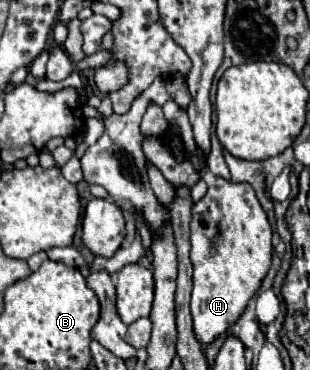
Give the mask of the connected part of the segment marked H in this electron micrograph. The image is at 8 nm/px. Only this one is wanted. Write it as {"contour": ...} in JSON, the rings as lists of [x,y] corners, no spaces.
{"contour":[[[217,178],[205,198],[193,206],[191,220],[191,316],[195,338],[203,348],[239,320],[271,268],[271,254],[271,226],[253,188]]]}

